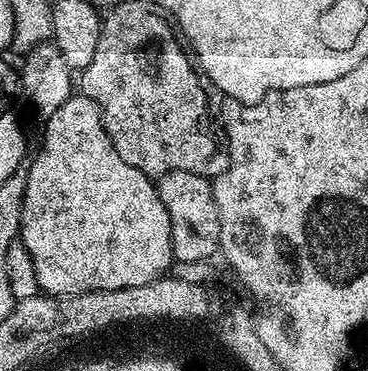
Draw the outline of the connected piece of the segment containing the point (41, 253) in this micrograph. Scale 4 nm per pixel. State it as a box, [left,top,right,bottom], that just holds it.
[19,93,174,295]

